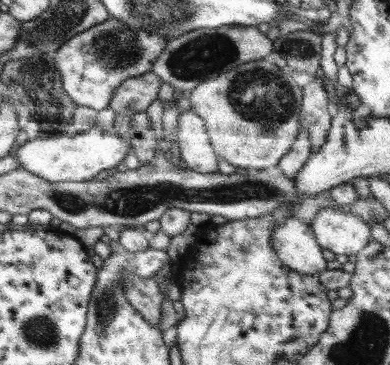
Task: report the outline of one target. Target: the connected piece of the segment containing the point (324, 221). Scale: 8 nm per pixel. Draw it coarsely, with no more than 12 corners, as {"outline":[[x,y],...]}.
{"outline":[[327,208],[310,225],[319,245],[356,256],[372,241],[370,227]]}

